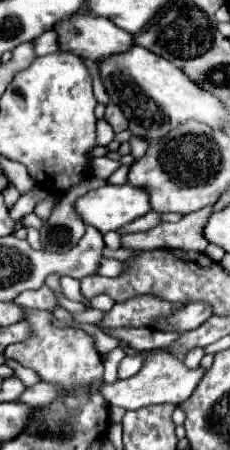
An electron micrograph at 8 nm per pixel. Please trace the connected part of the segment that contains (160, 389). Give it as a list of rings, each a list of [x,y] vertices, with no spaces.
[[[142,351],[140,353],[144,357],[144,365],[142,369],[124,381],[116,381],[112,385],[104,383],[100,393],[104,395],[104,399],[110,405],[118,405],[122,409],[142,409],[148,405],[158,405],[158,403],[174,403],[180,405],[182,401],[186,401],[192,391],[196,389],[198,381],[204,377],[206,369],[196,367],[196,369],[188,369],[178,357],[174,357],[170,351]]]

